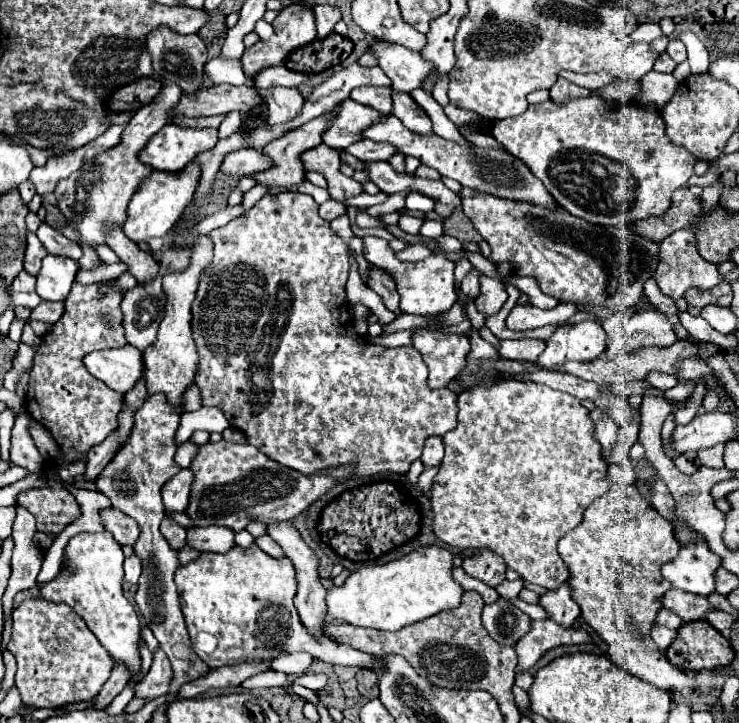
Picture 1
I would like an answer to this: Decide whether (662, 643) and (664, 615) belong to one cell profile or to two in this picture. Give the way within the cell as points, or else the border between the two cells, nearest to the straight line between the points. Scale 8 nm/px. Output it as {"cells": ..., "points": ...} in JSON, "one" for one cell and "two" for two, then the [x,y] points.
{"cells":"two","points":[[654,625],[662,625],[666,628],[677,631]]}

